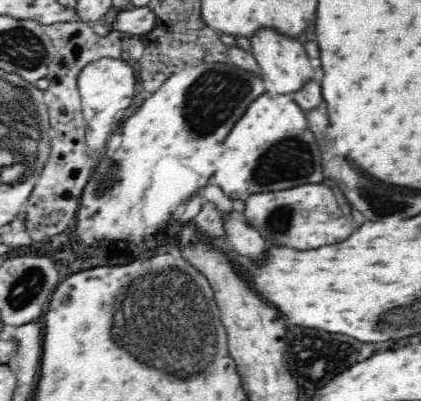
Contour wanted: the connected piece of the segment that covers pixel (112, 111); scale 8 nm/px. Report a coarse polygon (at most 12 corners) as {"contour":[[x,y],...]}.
{"contour":[[106,57],[80,72],[84,154],[97,165],[136,95],[134,67]]}

